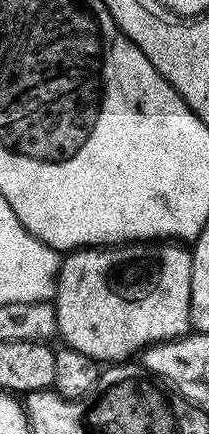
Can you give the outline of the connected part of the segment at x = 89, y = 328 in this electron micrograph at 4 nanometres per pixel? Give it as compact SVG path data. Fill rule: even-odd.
M162 240L157 244L123 244L121 246L103 246L101 248L79 248L67 253L62 259L62 267L58 273L58 292L52 299L52 305L58 317L58 334L63 338L69 349L80 352L84 356L93 358L99 364L122 364L148 346L155 346L158 342L170 342L174 338L181 338L191 329L190 325L190 289L192 288L192 254L182 244L175 244L170 240Z

